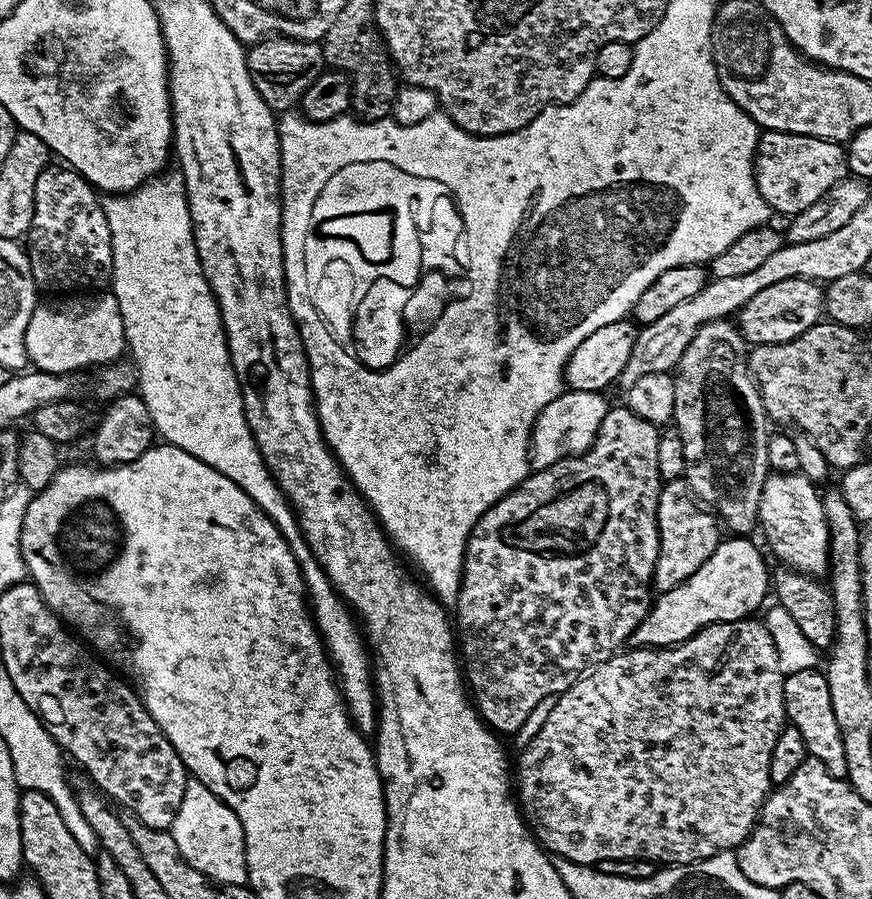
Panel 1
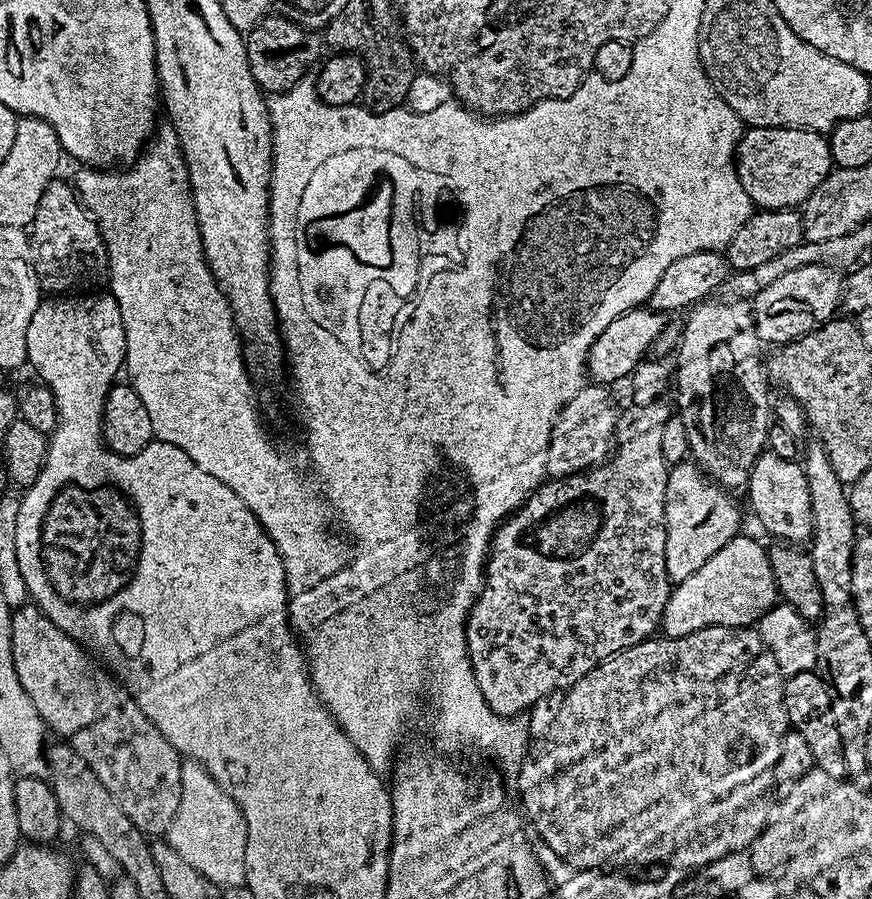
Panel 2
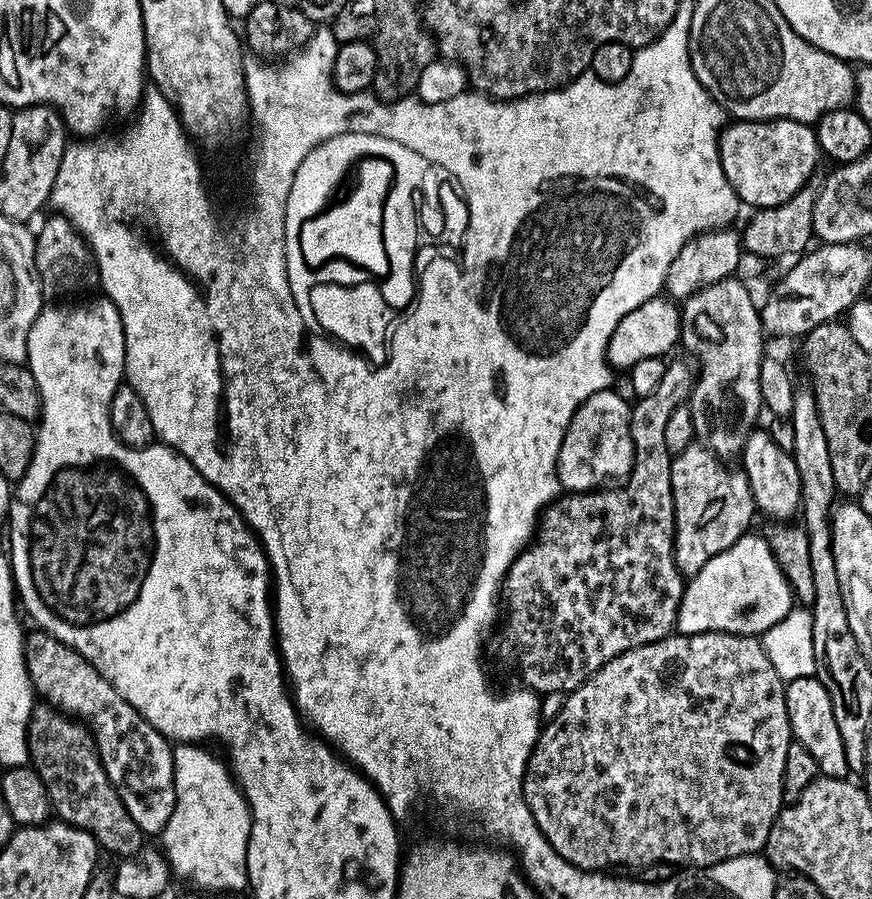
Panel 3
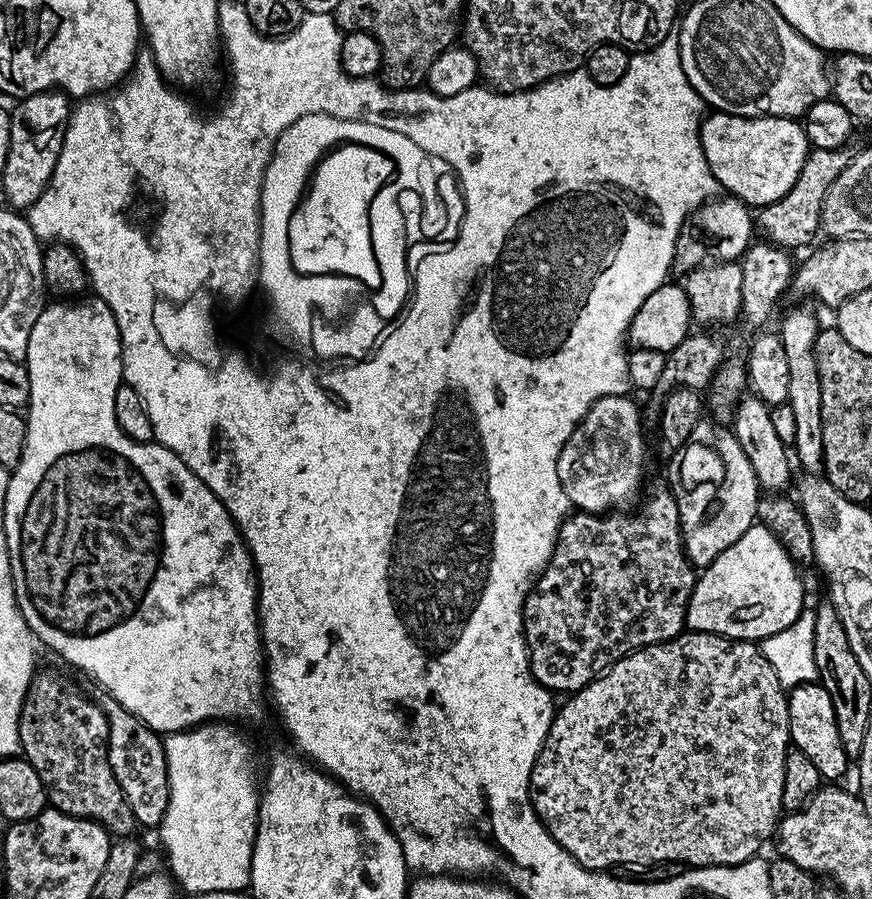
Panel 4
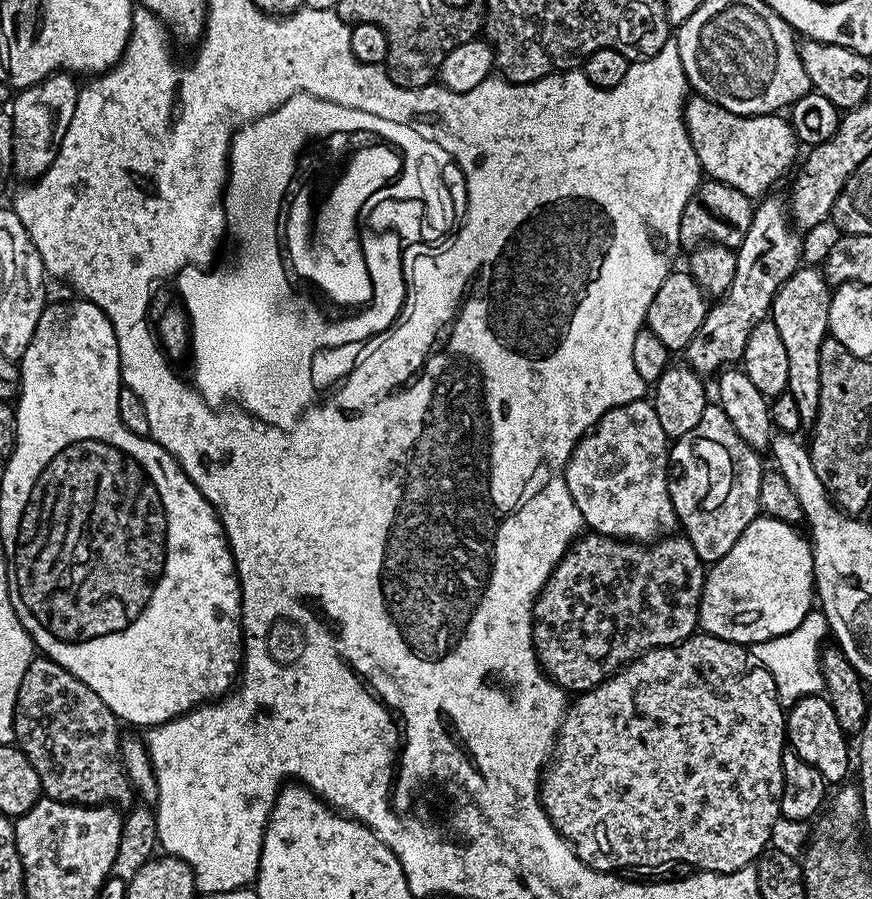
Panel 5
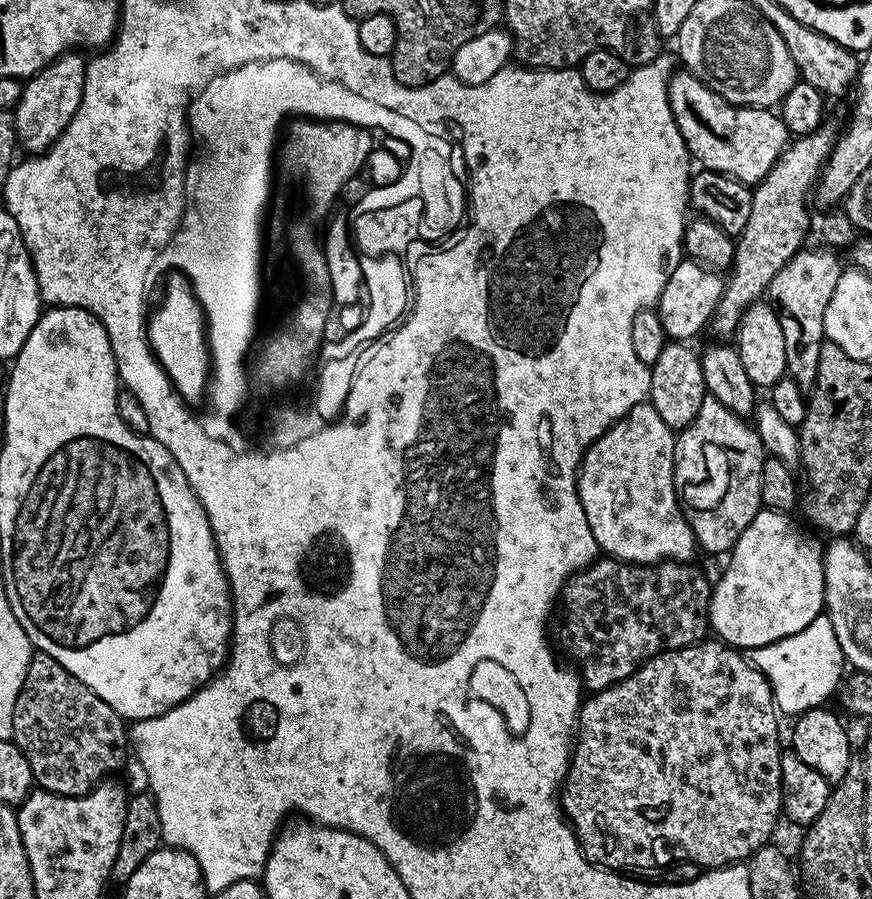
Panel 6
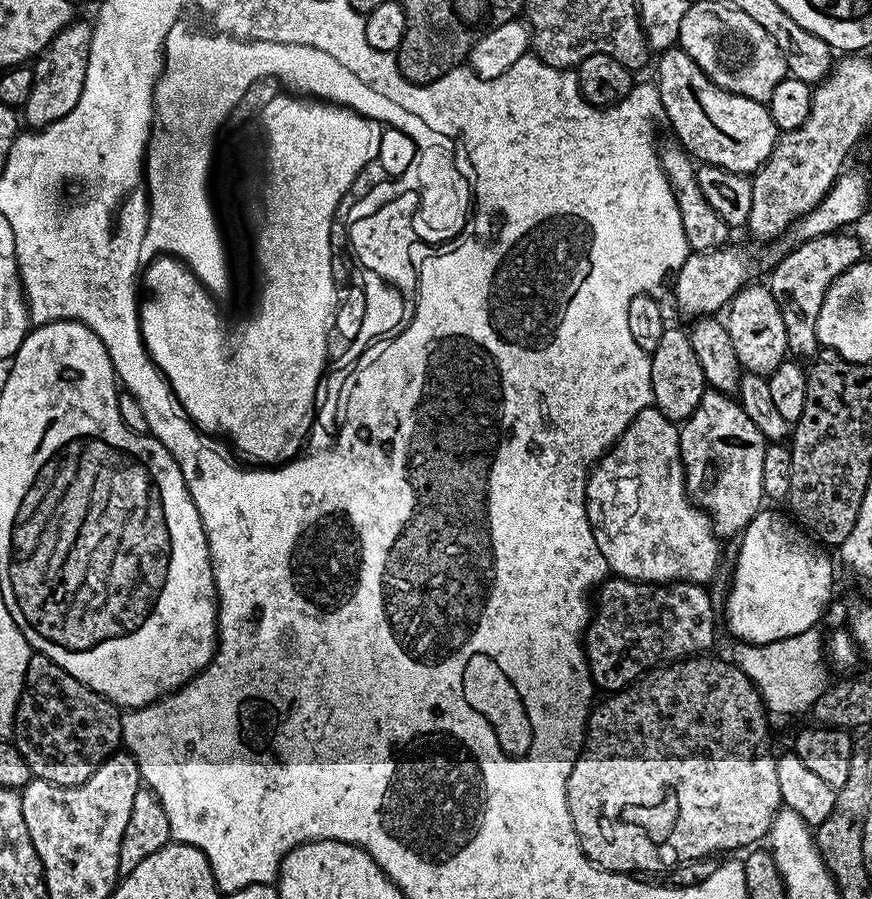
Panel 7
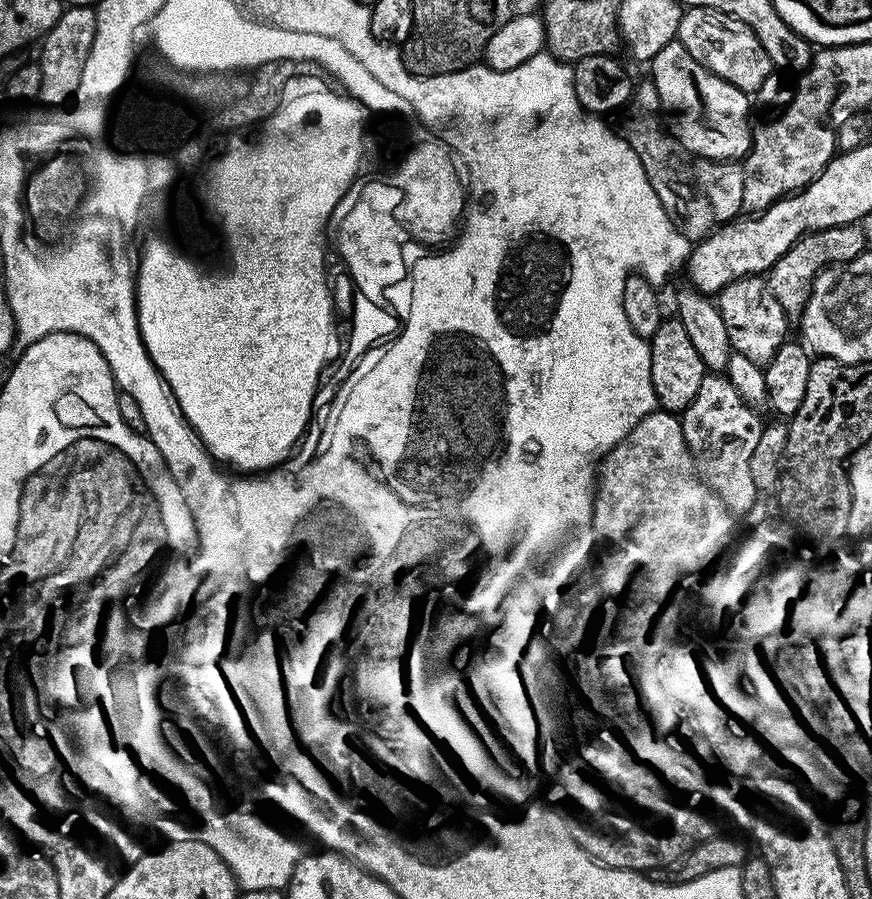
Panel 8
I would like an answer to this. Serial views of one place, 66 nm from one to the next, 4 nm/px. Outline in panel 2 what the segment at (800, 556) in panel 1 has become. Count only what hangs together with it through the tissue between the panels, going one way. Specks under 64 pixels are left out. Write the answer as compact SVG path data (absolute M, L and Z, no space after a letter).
M765 451L754 462L746 485L747 492L748 500L752 503L761 526L772 535L772 538L797 546L811 541L812 507L808 483L804 477L803 467L796 460L783 460L774 453Z

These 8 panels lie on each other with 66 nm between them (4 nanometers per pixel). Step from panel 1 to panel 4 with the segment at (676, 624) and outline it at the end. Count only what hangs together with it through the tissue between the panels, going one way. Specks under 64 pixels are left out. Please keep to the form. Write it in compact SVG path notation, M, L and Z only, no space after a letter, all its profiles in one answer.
M753 523L752 528L746 530L746 534L742 534L734 546L730 546L730 550L722 550L712 565L699 573L688 607L687 627L694 632L712 632L716 636L729 636L732 640L753 642L786 630L786 626L794 623L806 608L804 584L796 571L798 565L789 556L782 541L760 523Z

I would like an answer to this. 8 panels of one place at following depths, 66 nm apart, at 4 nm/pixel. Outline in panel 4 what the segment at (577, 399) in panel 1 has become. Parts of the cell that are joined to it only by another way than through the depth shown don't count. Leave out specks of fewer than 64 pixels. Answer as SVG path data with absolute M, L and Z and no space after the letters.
M631 395L598 398L574 434L570 434L566 446L562 446L562 454L558 458L558 478L573 509L608 514L624 506L627 500L635 498L640 479L644 476L644 463L648 460L648 440L644 437L644 420L640 417L640 408L632 399Z

